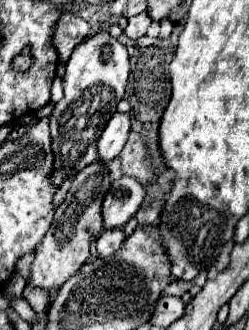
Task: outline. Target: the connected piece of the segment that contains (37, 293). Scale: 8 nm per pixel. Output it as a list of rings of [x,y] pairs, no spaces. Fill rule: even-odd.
[[[29,284],[25,286],[23,290],[23,298],[31,304],[31,308],[37,312],[37,314],[47,314],[49,310],[49,304],[51,304],[51,296],[49,292],[41,292],[41,288],[29,288]]]

